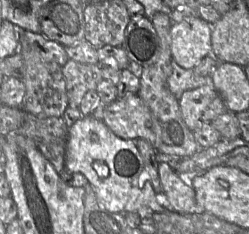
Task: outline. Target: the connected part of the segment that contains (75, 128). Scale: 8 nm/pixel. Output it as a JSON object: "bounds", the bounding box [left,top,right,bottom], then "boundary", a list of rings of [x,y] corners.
{"bounds":[65,115,167,218],"boundary":[[[91,115],[82,116],[69,127],[65,169],[70,173],[78,172],[83,174],[94,188],[98,203],[110,212],[120,214],[136,212],[144,218],[147,214],[167,211],[158,201],[158,194],[155,193],[152,187],[149,175],[144,167],[143,158],[135,141],[116,136],[102,120],[97,120]]]}

